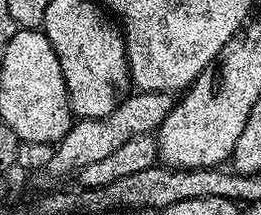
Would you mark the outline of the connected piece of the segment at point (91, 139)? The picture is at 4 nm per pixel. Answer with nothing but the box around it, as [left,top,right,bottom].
[47,93,175,175]

